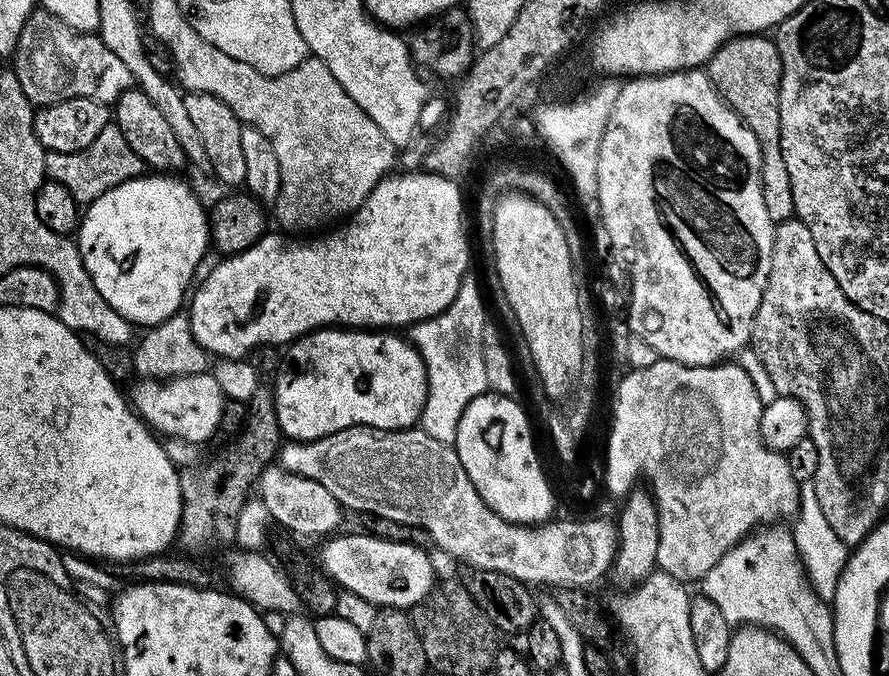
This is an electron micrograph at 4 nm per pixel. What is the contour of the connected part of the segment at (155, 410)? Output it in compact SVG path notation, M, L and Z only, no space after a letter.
M211 371L174 376L170 380L140 378L135 382L132 396L130 392L130 403L136 415L163 437L204 446L215 432L221 431L220 419L226 397Z

